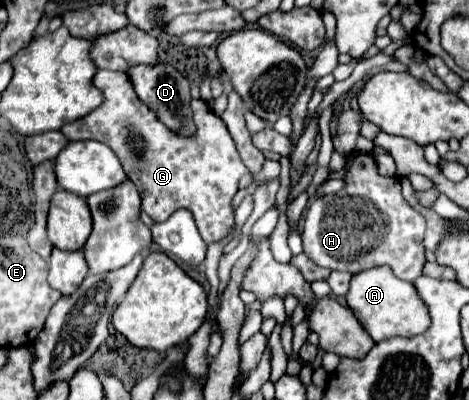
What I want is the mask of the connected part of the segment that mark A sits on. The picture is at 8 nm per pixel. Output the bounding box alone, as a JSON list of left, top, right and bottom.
[345,268,429,342]

